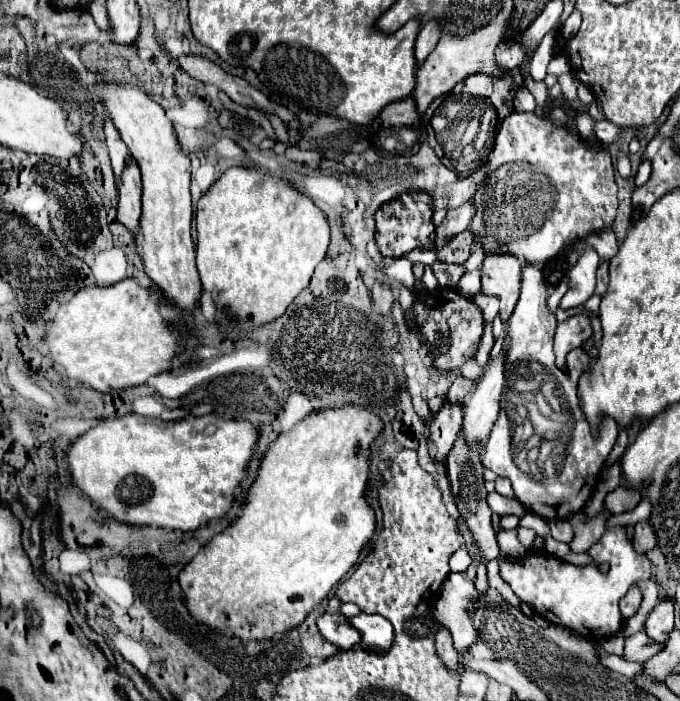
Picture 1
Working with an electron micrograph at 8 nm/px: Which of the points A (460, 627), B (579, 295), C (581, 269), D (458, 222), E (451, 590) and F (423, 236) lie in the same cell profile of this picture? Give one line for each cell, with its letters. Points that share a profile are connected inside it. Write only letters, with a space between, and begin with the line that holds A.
A E
B C
D
F

